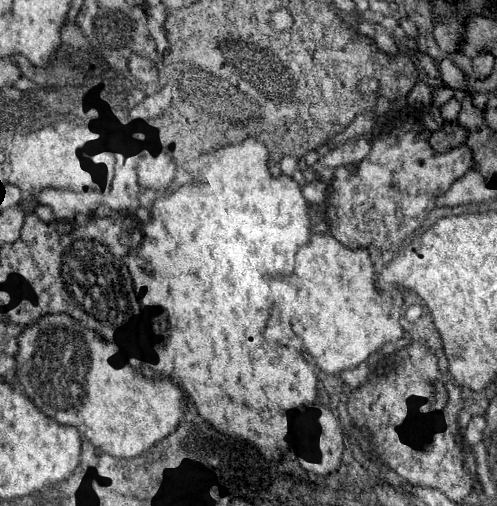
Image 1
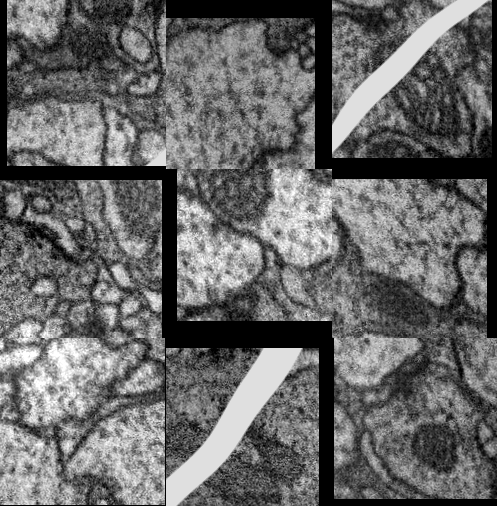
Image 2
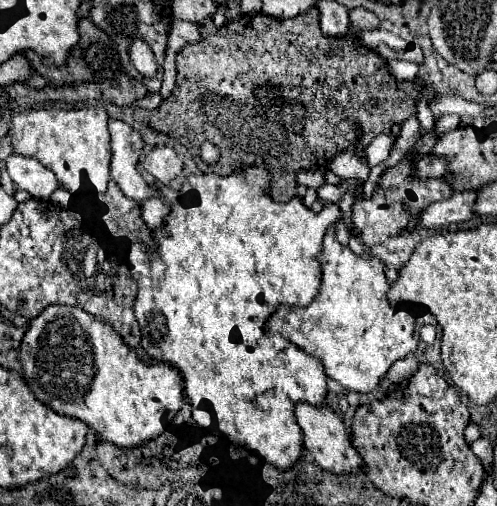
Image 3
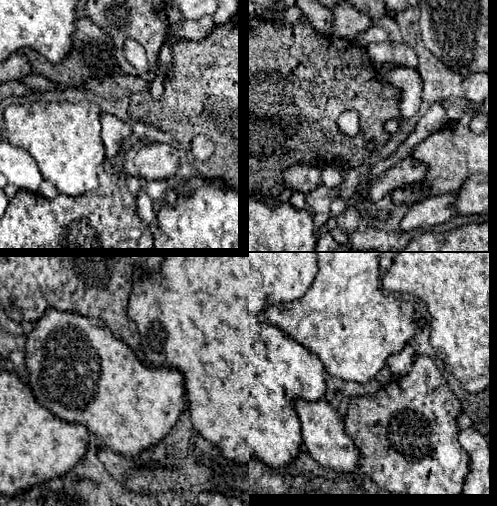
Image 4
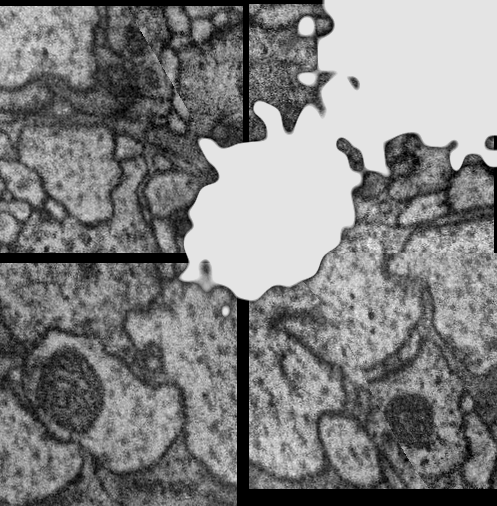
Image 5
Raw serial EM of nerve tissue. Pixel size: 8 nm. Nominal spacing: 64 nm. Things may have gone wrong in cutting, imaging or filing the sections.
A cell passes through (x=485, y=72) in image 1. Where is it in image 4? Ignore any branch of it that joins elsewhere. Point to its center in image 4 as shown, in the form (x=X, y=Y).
(x=477, y=87)

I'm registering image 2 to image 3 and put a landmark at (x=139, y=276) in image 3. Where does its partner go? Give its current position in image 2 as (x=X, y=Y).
(x=474, y=104)

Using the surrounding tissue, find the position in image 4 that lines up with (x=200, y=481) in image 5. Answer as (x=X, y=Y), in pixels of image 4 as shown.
(x=205, y=463)

